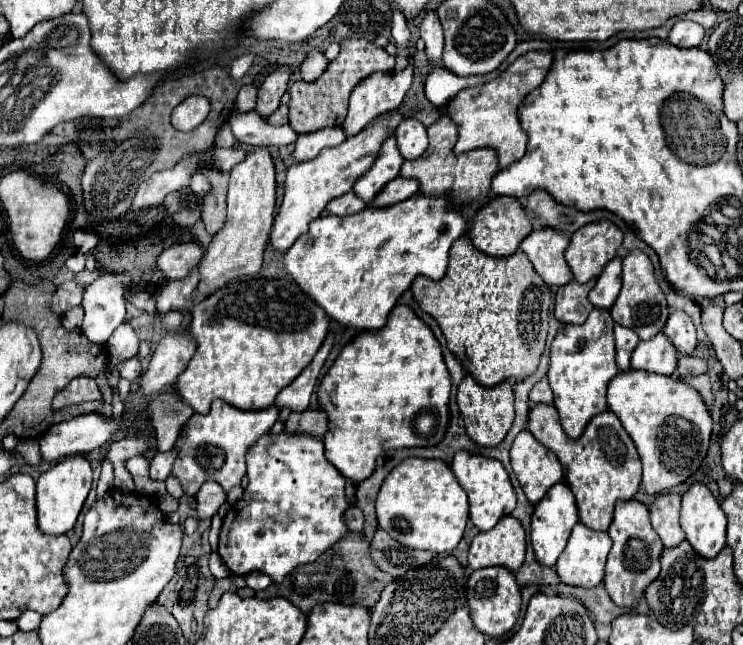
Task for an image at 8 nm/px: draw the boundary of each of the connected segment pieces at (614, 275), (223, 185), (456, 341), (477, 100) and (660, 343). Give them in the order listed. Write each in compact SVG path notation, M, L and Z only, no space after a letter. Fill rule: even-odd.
M613 258L603 274L597 278L595 288L589 292L589 302L599 310L609 310L621 290L621 258Z
M203 168L203 174L211 178L211 184L215 186L211 194L203 198L201 217L205 222L205 228L211 236L219 232L219 228L226 220L226 195L228 189L229 173L217 172L211 168Z
M459 238L449 252L447 274L439 282L419 276L413 282L411 292L421 310L431 314L441 326L449 350L481 386L497 386L511 378L519 382L523 378L529 378L537 370L547 338L551 292L535 274L527 254L523 254L521 250L517 250L509 258L491 258L479 252L469 238Z
M531 50L519 56L511 66L507 66L507 70L503 70L503 76L461 90L451 100L447 114L459 126L459 140L455 144L455 152L485 148L485 146L497 148L499 168L505 168L517 162L519 158L523 158L527 148L527 134L521 128L517 110L525 100L525 96L541 86L551 64L553 64L553 54L549 50Z
M657 334L651 340L639 340L631 354L631 368L653 374L671 376L677 368L677 350L667 342L665 334Z

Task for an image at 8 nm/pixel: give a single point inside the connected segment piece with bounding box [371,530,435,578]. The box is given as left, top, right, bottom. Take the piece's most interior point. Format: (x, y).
(394, 558)

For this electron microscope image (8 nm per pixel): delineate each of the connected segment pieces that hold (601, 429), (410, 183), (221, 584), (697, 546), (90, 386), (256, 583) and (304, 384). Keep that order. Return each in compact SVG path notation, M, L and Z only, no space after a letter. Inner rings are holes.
M535 404L531 408L529 432L543 446L553 450L563 464L565 480L577 498L581 522L591 530L609 530L617 500L631 500L641 484L641 460L631 436L625 432L619 418L611 410L605 410L587 424L579 440L571 440L561 428L555 406Z
M397 176L395 180L391 180L391 184L387 184L383 188L383 192L375 198L373 204L369 206L387 206L387 204L397 204L401 200L407 200L409 196L413 196L415 192L419 192L419 182L415 178L401 178Z
M221 578L221 580L217 580L217 582L215 582L215 588L213 588L211 596L209 596L209 606L215 606L215 604L219 602L221 594L227 592L227 590L237 590L237 586L235 586L229 578Z
M695 482L683 494L681 528L693 550L703 558L715 558L725 548L727 516L705 484Z
M79 376L65 390L61 390L53 398L53 410L61 410L65 406L73 406L75 402L85 402L85 400L103 400L91 376Z
M252 572L251 574L247 574L245 576L245 580L247 586L255 591L264 590L272 583L269 576L260 572Z
M329 336L321 348L317 350L315 358L309 362L309 366L285 388L281 390L281 394L277 396L275 404L279 408L285 408L289 406L291 410L305 410L309 406L309 400L311 400L311 394L313 394L313 388L317 384L317 378L319 378L319 372L331 352L331 346L333 346L333 336Z

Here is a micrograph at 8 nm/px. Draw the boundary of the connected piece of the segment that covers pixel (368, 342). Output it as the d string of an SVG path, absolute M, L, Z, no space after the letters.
M397 304L383 328L363 332L349 342L319 384L321 410L327 410L329 428L323 436L327 460L351 482L363 482L373 474L375 460L389 448L437 446L449 426L451 380L441 346L431 328L415 316L409 306Z

